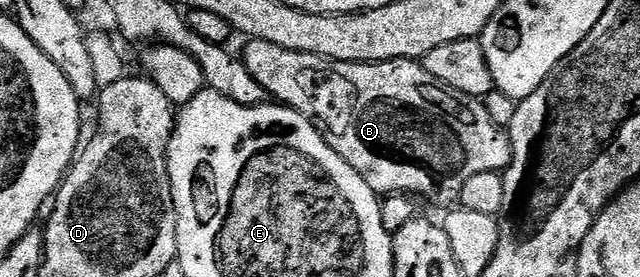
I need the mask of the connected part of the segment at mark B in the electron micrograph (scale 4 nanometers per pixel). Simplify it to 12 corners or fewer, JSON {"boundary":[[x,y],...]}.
{"boundary":[[251,39],[242,63],[366,184],[446,209],[505,172],[485,102],[421,62]]}

